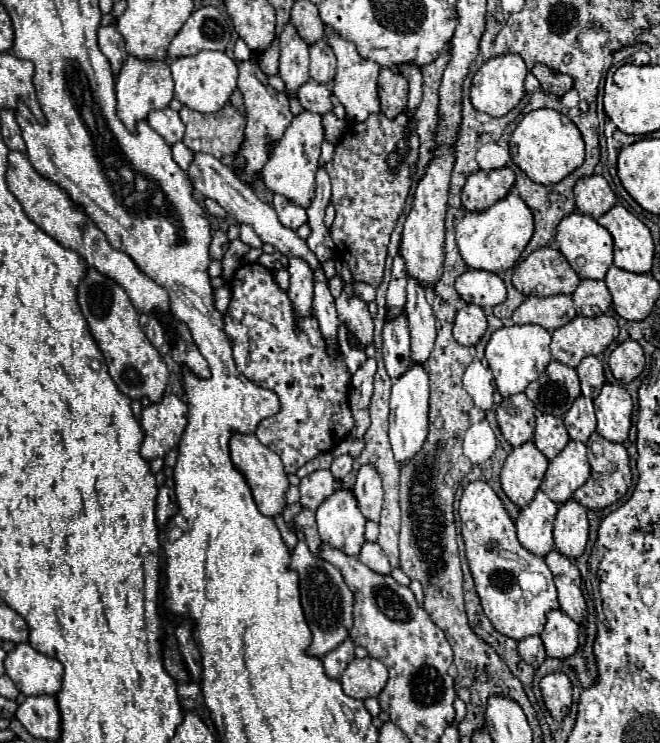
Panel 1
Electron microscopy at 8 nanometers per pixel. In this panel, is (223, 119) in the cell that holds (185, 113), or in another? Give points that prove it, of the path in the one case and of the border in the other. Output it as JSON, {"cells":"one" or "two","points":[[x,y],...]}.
{"cells":"one","points":[[221,119]]}

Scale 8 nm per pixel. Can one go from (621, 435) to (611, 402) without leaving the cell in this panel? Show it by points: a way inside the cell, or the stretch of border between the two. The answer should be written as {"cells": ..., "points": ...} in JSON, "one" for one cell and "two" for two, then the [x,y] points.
{"cells":"one","points":[[609,432]]}

